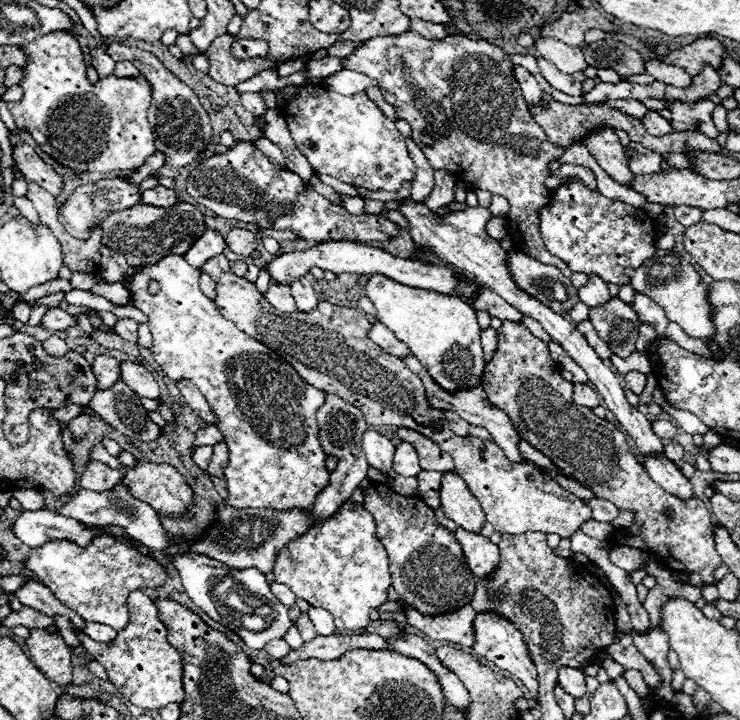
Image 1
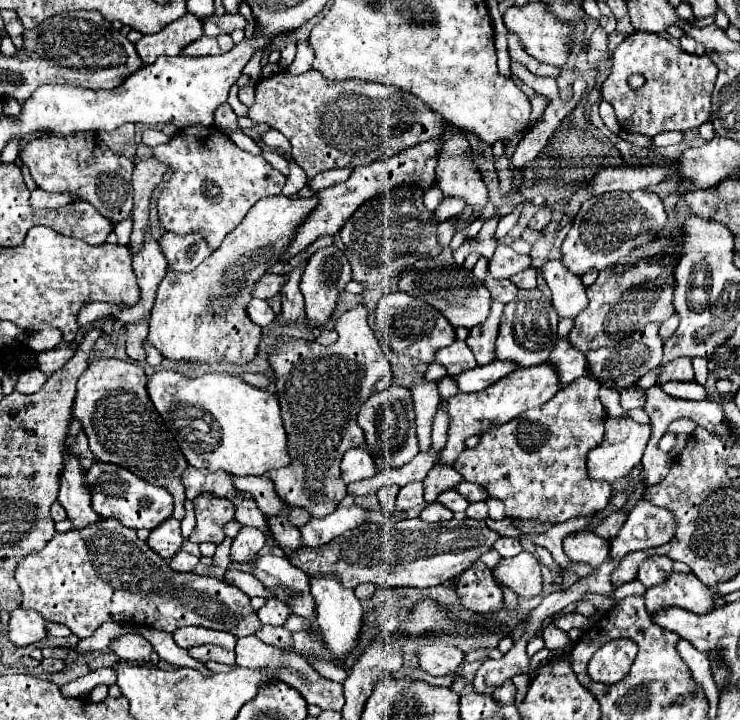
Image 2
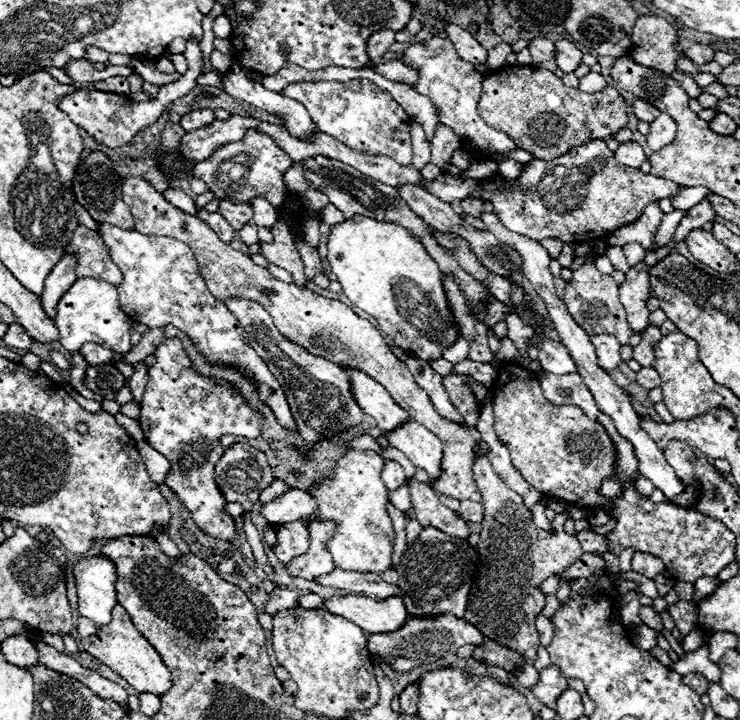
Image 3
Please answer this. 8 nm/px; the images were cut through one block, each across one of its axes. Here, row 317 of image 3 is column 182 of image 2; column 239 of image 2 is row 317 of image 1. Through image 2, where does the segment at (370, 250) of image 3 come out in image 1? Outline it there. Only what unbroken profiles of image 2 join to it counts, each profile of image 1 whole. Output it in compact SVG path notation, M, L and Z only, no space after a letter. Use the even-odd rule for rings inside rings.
M372 274L366 280L366 296L372 300L378 320L412 348L412 354L424 364L436 384L444 390L480 386L484 374L480 326L476 312L462 298L404 286L382 274Z

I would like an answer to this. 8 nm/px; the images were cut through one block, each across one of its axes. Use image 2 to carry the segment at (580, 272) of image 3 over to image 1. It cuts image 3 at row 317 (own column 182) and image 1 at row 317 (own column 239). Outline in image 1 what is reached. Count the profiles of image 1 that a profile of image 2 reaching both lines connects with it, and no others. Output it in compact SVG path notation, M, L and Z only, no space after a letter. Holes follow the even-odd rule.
M610 298L602 306L590 308L588 318L616 356L626 358L636 350L640 322L632 306L620 298Z

